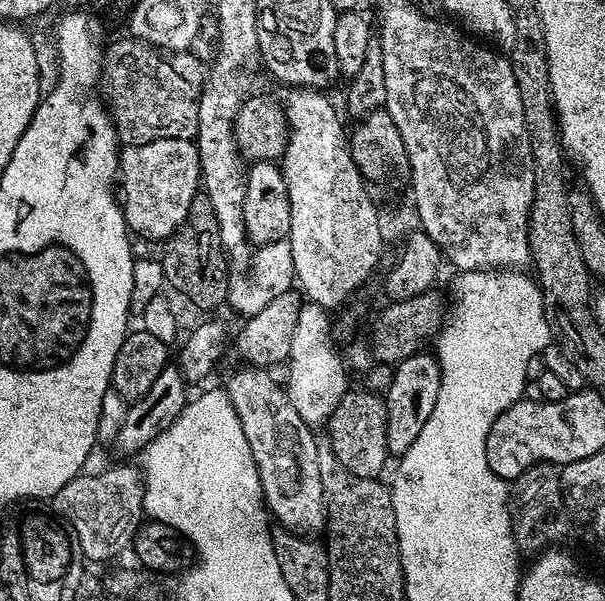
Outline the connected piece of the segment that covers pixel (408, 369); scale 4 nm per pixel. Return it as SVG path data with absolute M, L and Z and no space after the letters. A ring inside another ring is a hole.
M426 351L405 358L394 365L391 384L385 391L387 406L387 451L398 458L417 442L417 434L429 422L429 414L433 414L433 406L437 406L437 394L441 390L441 374L439 361ZM428 355L428 356L427 356Z

